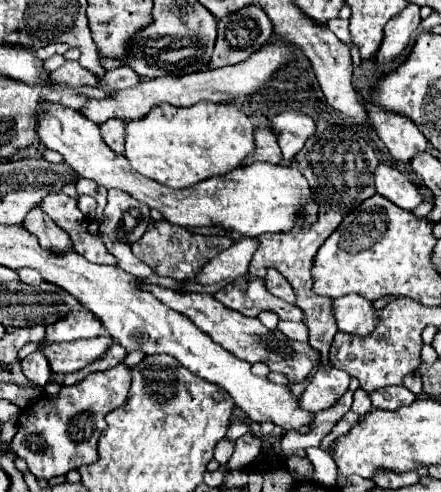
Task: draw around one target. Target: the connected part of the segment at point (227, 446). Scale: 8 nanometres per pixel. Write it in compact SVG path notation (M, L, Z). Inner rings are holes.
M222 438L220 444L214 448L214 458L218 460L218 464L224 466L224 464L230 460L232 452L234 452L234 442L228 440L228 438Z

